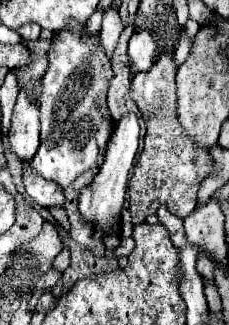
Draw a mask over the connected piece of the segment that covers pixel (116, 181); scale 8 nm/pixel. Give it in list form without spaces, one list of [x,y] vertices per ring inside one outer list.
[[[127,114],[113,128],[107,152],[105,152],[103,166],[97,168],[97,174],[95,174],[91,186],[83,188],[83,192],[79,196],[79,212],[81,212],[81,216],[101,232],[111,232],[111,230],[117,228],[117,222],[119,222],[121,210],[123,210],[127,180],[129,180],[131,168],[133,168],[133,160],[137,156],[137,142],[139,142],[137,116],[135,114]]]

